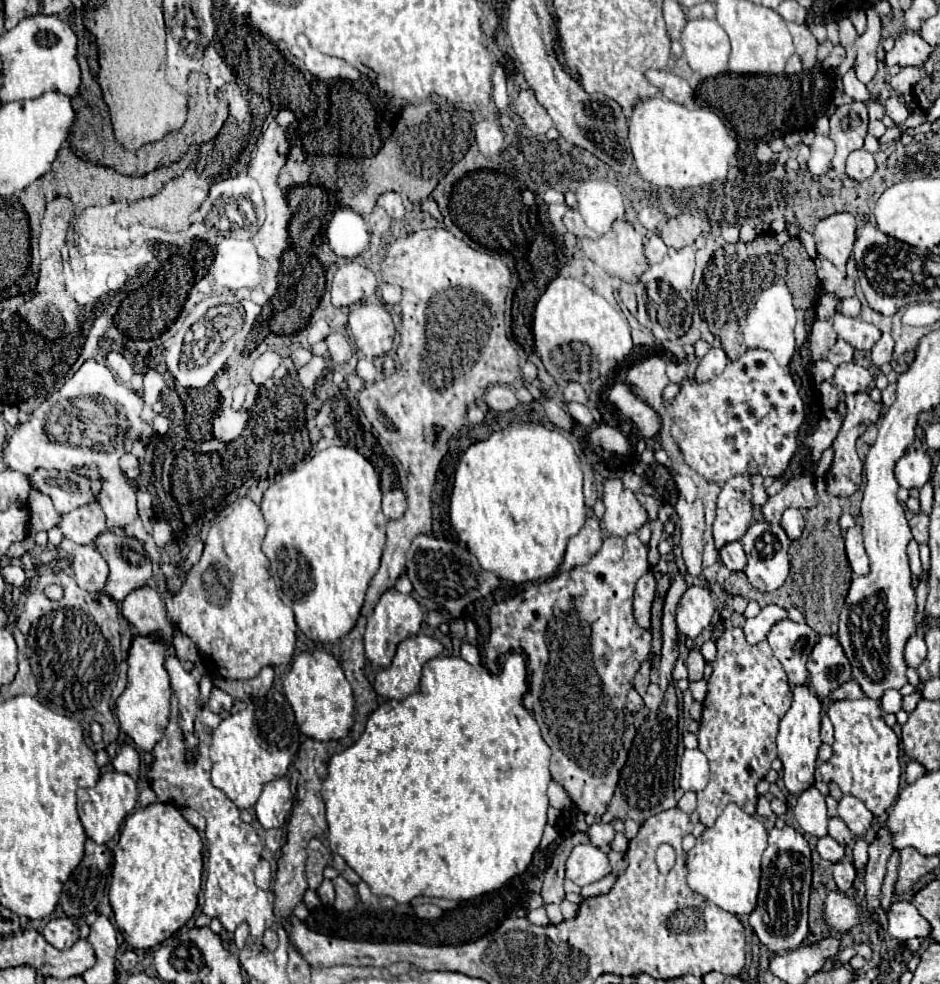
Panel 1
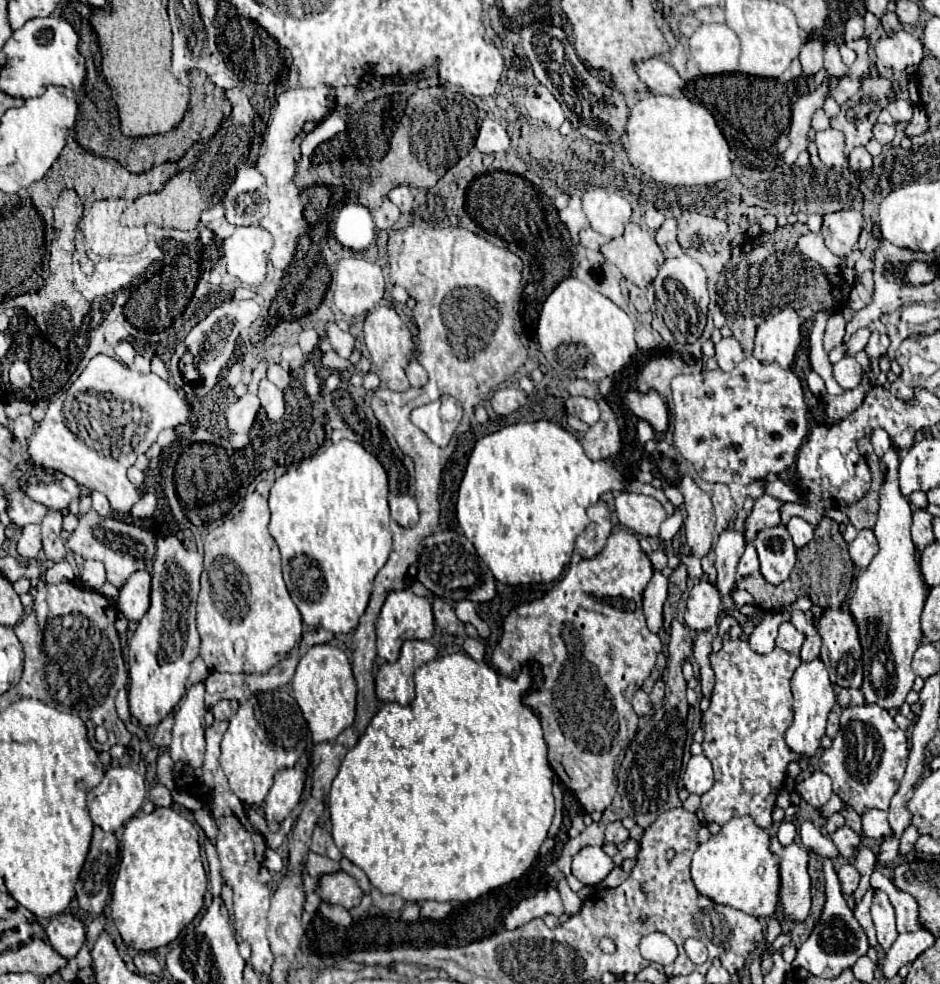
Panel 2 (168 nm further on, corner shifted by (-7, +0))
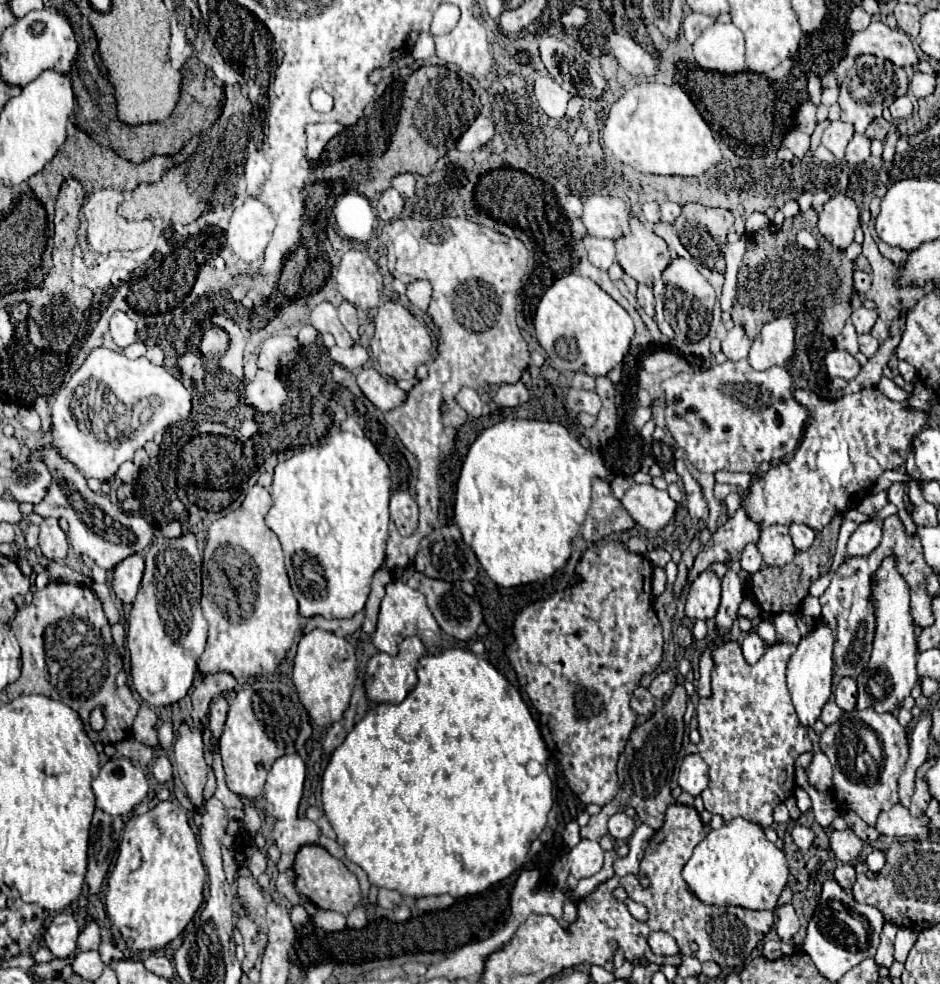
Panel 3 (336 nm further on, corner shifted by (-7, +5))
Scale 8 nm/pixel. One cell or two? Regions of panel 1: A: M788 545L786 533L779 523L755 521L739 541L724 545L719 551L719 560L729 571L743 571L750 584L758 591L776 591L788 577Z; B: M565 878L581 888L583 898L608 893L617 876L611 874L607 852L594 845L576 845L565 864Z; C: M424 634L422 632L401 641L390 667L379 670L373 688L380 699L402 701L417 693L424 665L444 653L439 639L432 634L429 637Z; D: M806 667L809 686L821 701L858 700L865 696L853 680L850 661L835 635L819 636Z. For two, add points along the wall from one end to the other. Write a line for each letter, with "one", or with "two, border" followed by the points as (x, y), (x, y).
A: two, border (739, 541), (746, 555), (746, 563), (743, 570)
B: two, border (610, 874), (585, 884), (581, 888)
C: one
D: two, border (853, 680), (847, 680), (840, 684), (828, 696), (829, 698)

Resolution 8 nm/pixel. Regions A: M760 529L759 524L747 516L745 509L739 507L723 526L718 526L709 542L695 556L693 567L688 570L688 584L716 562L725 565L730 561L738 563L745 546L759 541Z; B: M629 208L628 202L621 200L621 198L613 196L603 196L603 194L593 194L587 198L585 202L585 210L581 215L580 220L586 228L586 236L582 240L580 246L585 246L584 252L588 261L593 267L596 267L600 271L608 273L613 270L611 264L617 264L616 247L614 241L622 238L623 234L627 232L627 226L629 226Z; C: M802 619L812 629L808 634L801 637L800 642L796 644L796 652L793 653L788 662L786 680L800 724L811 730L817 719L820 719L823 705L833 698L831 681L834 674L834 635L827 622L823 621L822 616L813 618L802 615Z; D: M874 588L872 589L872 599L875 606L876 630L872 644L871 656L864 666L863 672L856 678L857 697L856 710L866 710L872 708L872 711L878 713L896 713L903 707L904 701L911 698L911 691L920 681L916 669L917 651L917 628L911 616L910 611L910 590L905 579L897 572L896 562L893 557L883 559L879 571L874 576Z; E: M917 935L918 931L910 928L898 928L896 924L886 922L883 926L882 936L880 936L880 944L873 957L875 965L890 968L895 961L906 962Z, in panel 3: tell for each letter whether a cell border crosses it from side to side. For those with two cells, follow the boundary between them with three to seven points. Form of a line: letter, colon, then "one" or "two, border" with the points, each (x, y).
A: one
B: two, border (586, 235), (608, 238), (613, 241)
C: one
D: one
E: two, border (898, 928), (893, 941), (893, 956), (896, 960)

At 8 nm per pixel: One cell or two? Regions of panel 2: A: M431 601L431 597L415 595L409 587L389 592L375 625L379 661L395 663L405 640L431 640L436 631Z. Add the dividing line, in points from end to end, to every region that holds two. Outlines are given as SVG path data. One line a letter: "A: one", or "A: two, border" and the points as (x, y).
A: one

